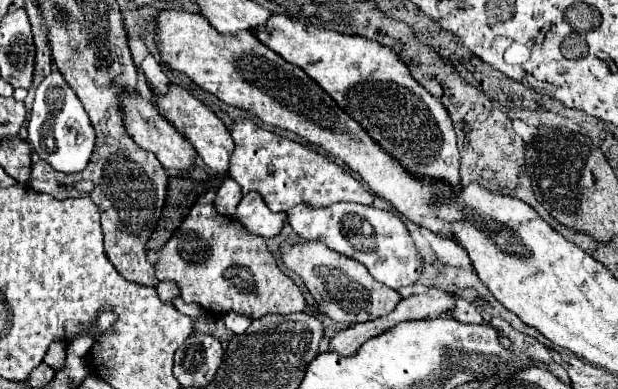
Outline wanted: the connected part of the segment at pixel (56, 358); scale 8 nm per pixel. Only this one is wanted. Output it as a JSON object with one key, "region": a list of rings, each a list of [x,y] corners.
{"region":[[[53,343],[47,351],[47,355],[43,357],[43,363],[49,365],[51,369],[55,369],[55,371],[61,371],[61,369],[65,369],[65,355],[67,355],[65,345],[63,343]]]}

